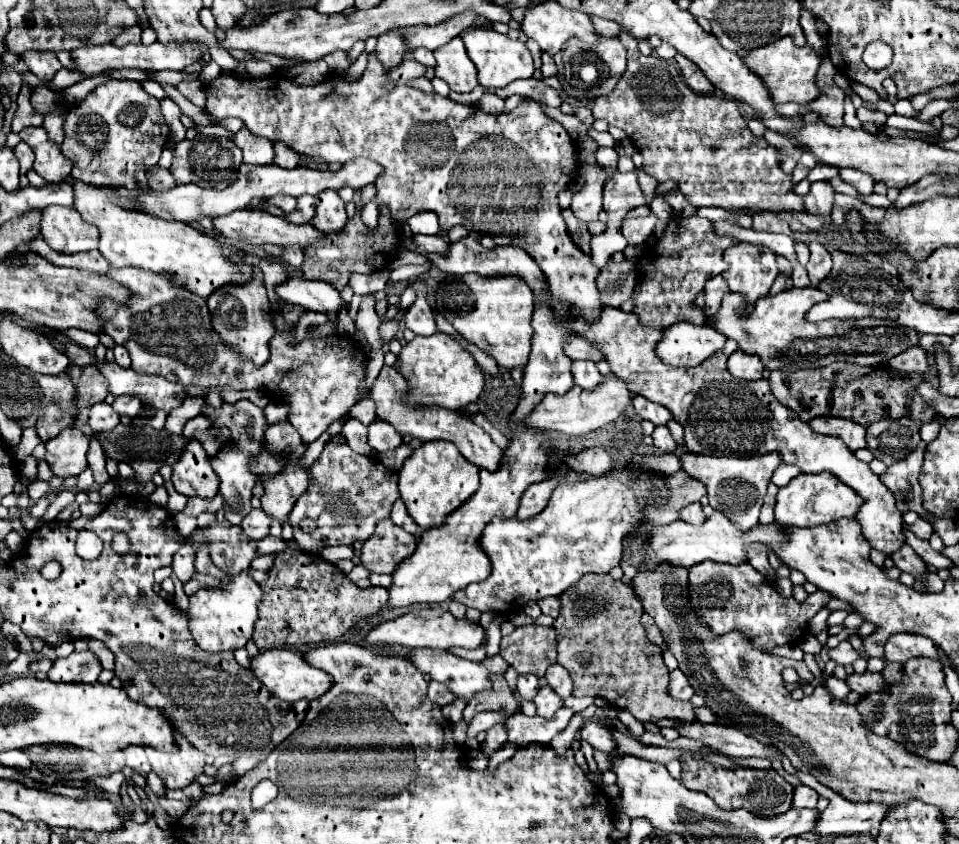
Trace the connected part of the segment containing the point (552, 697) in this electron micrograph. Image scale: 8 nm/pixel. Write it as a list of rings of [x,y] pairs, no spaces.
[[[547,685],[539,689],[533,703],[537,707],[537,715],[543,719],[553,719],[555,711],[559,707],[563,707],[563,699],[559,699],[559,695],[555,695],[555,691],[551,691],[551,687],[547,687]]]

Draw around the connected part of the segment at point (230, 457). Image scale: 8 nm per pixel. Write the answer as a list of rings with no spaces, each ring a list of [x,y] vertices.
[[[231,431],[231,439],[213,455],[209,457],[213,471],[219,475],[221,485],[219,485],[219,495],[225,501],[225,519],[231,525],[239,525],[243,517],[253,509],[251,499],[253,499],[253,487],[257,483],[257,477],[251,473],[251,467],[255,463],[255,455],[261,449],[261,439],[251,439],[251,435],[241,435],[239,431]]]

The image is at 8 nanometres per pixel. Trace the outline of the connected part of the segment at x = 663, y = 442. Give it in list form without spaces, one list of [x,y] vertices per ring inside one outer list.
[[[655,427],[655,431],[653,431],[651,437],[653,437],[655,447],[661,449],[661,451],[665,451],[665,453],[671,453],[671,451],[677,449],[677,443],[675,443],[675,439],[671,437],[669,427]]]

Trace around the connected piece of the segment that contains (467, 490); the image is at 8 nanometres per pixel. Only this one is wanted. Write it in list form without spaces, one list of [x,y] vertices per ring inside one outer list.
[[[429,441],[429,443],[423,443],[419,449],[413,451],[411,457],[405,459],[405,463],[403,463],[401,471],[399,471],[399,493],[401,493],[401,499],[403,499],[409,515],[413,517],[413,521],[417,525],[421,525],[421,527],[441,525],[451,511],[455,511],[465,499],[469,499],[475,493],[477,487],[479,487],[479,467],[473,465],[471,461],[467,461],[451,441]]]

